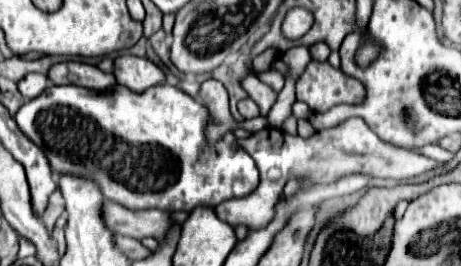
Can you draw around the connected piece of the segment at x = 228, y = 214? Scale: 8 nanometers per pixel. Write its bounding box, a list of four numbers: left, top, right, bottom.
[218,118,444,230]

